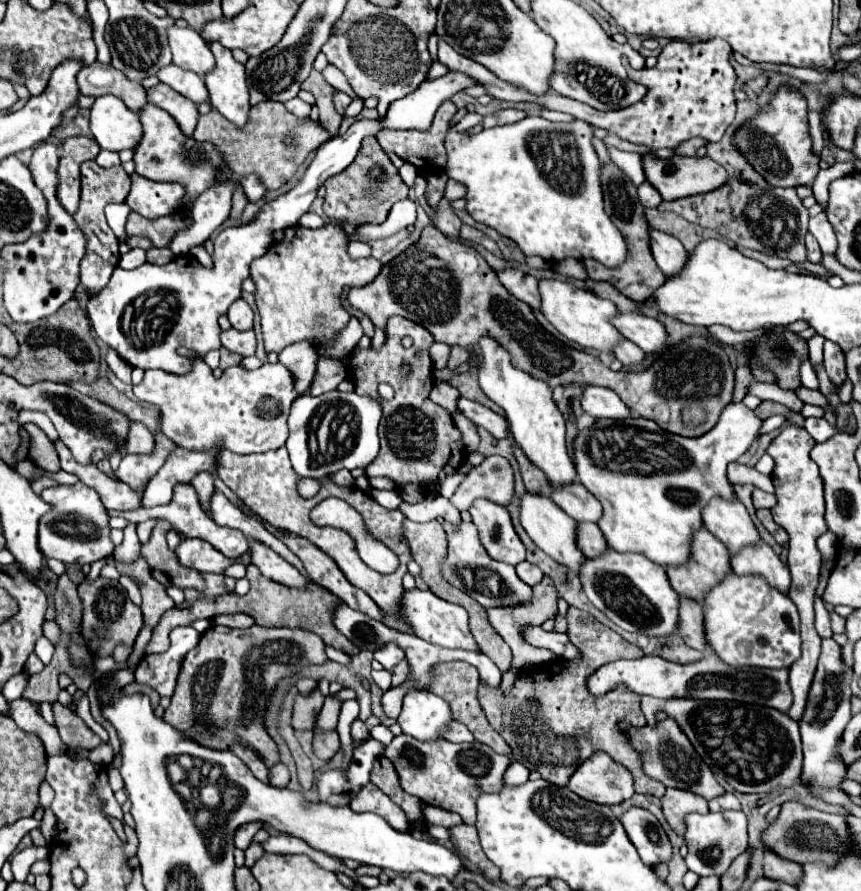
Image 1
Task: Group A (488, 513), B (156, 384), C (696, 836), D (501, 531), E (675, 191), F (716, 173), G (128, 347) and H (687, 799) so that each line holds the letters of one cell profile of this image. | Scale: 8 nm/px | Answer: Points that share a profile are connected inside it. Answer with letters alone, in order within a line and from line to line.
A D
B
C
E F
G
H

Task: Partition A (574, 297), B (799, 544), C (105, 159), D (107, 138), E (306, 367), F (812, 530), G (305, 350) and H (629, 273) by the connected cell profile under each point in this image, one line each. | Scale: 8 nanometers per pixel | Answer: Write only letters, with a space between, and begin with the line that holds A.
A
B F
C
D
E G
H

